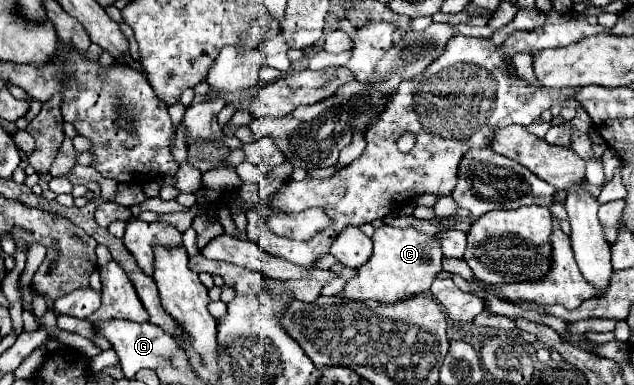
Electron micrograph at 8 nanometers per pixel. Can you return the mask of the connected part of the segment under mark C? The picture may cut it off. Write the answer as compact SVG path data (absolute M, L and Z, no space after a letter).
M381 226L371 236L373 240L373 254L369 262L365 262L361 268L357 268L357 276L351 278L343 290L339 292L341 298L349 300L377 300L383 304L393 304L397 300L413 298L423 292L429 292L433 280L443 270L441 260L441 244L437 242L437 236L427 236L417 232L415 228L393 228L393 226Z

